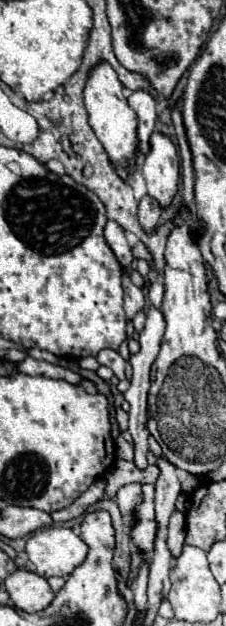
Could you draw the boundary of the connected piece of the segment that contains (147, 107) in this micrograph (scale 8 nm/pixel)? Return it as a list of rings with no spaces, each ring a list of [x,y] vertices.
[[[137,90],[129,96],[129,106],[135,110],[137,114],[137,154],[139,156],[147,156],[147,150],[151,150],[151,134],[155,128],[155,120],[157,120],[157,112],[155,112],[155,100],[143,92]]]

